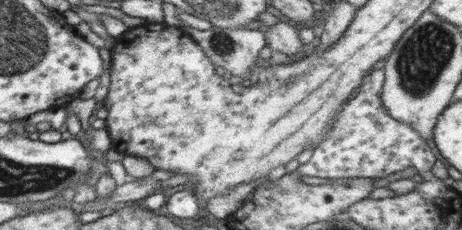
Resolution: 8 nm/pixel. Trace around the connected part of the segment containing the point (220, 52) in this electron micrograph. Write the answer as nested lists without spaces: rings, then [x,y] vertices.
[[[187,26],[186,33],[194,42],[211,58],[213,65],[217,65],[225,69],[231,78],[247,79],[247,75],[253,71],[253,67],[259,65],[259,52],[266,46],[265,32],[259,29],[231,29],[219,28],[213,26],[209,30],[198,30]]]

